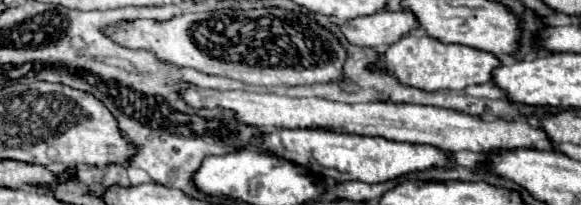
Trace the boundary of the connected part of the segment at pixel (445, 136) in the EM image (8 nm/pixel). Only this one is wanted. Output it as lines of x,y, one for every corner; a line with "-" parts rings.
189,86
179,92
185,104
193,108
223,108
235,112
239,122
253,126
257,130
271,128
323,128
333,132
353,132
363,136
381,136
395,142
429,144
441,150
471,150
471,152
491,152
491,150
511,150
511,148
537,148
551,150
553,144
541,128
531,126
521,120
493,120
483,122
463,112
437,108
437,106
415,106
415,104
393,104
393,102
367,102
367,104
343,104
325,98
289,98
265,92
247,90
217,90

